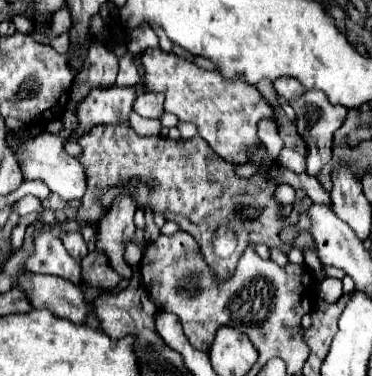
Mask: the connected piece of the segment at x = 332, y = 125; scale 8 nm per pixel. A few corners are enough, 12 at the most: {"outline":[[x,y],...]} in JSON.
{"outline":[[320,90],[290,102],[310,142],[306,174],[332,162],[332,136],[348,110]]}

